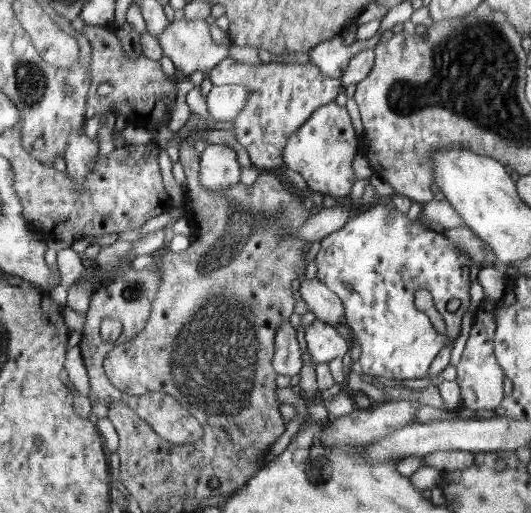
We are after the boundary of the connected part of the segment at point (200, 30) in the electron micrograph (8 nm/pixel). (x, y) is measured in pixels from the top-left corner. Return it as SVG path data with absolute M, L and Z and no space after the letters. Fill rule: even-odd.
M173 19L167 25L167 29L163 29L163 33L157 35L157 43L159 43L163 55L173 61L175 71L183 71L183 75L191 75L193 71L209 73L223 59L229 57L229 45L213 43L211 33L209 33L209 25L203 19L195 19L195 21L187 21L187 19L175 21Z

